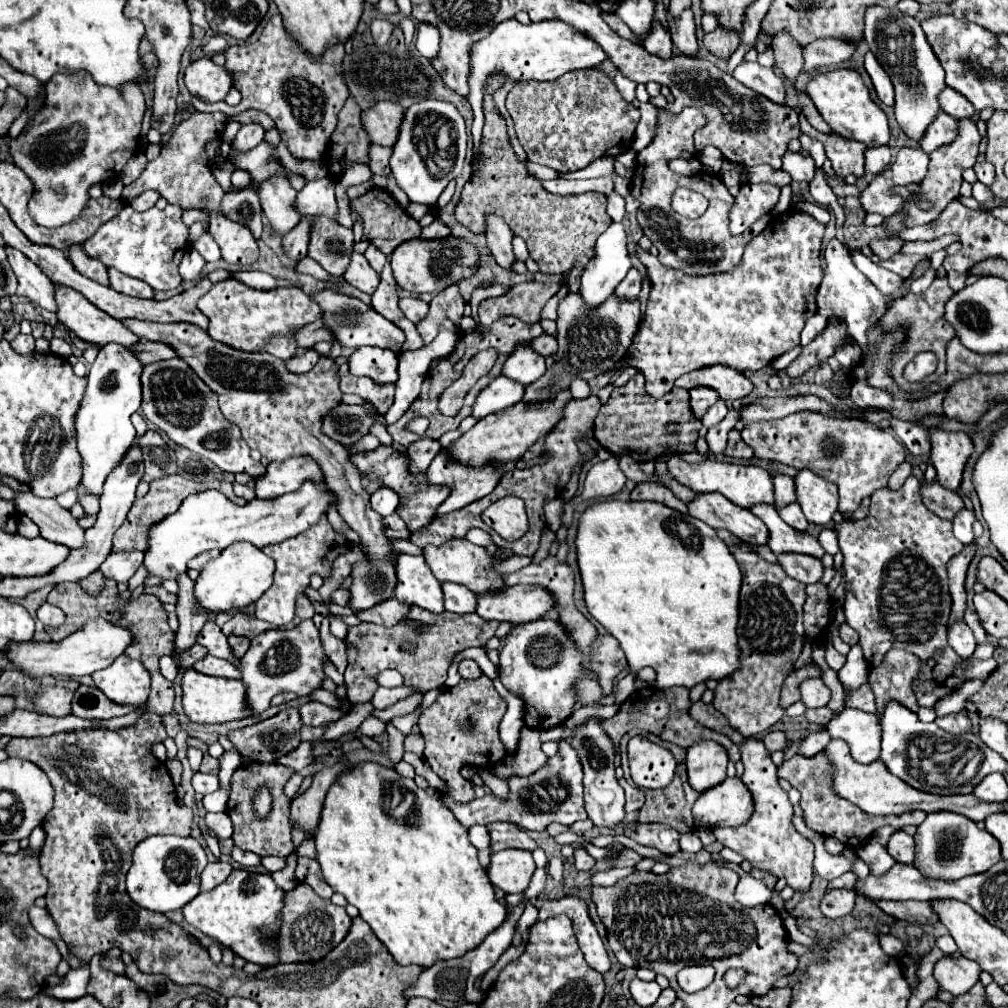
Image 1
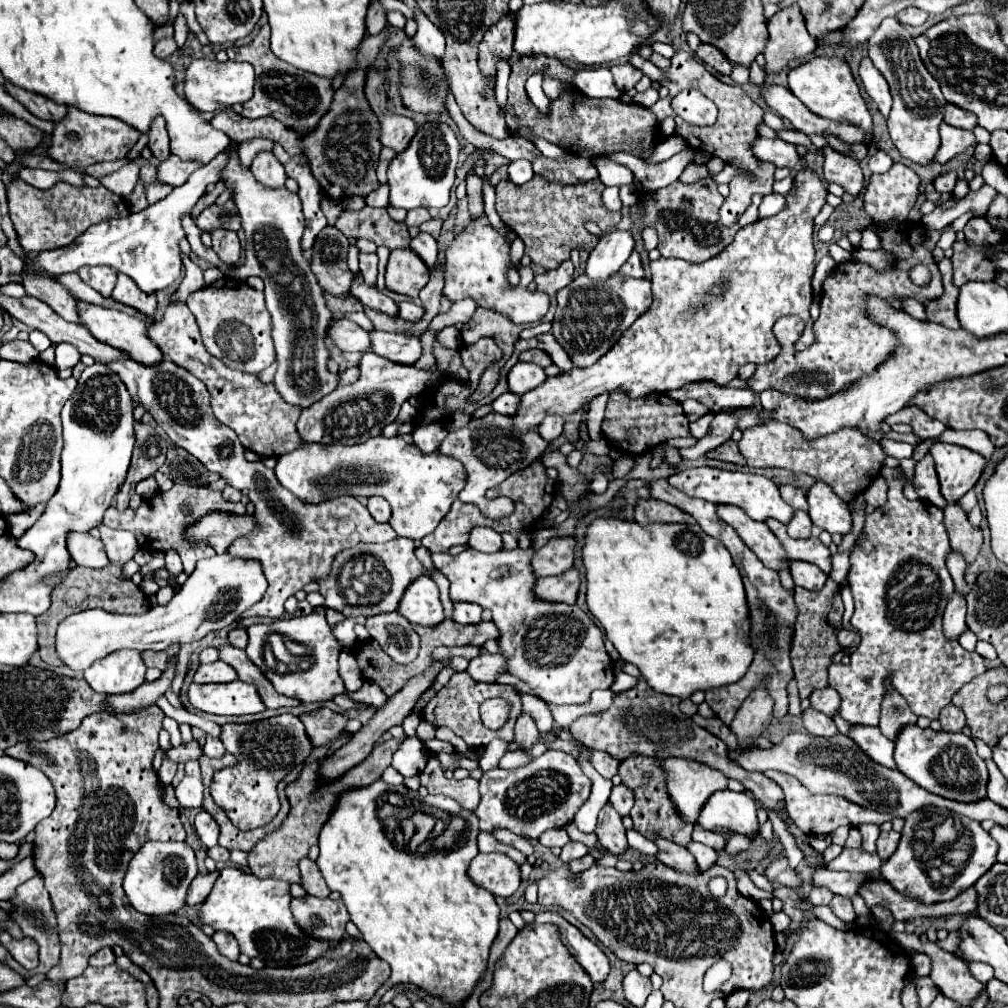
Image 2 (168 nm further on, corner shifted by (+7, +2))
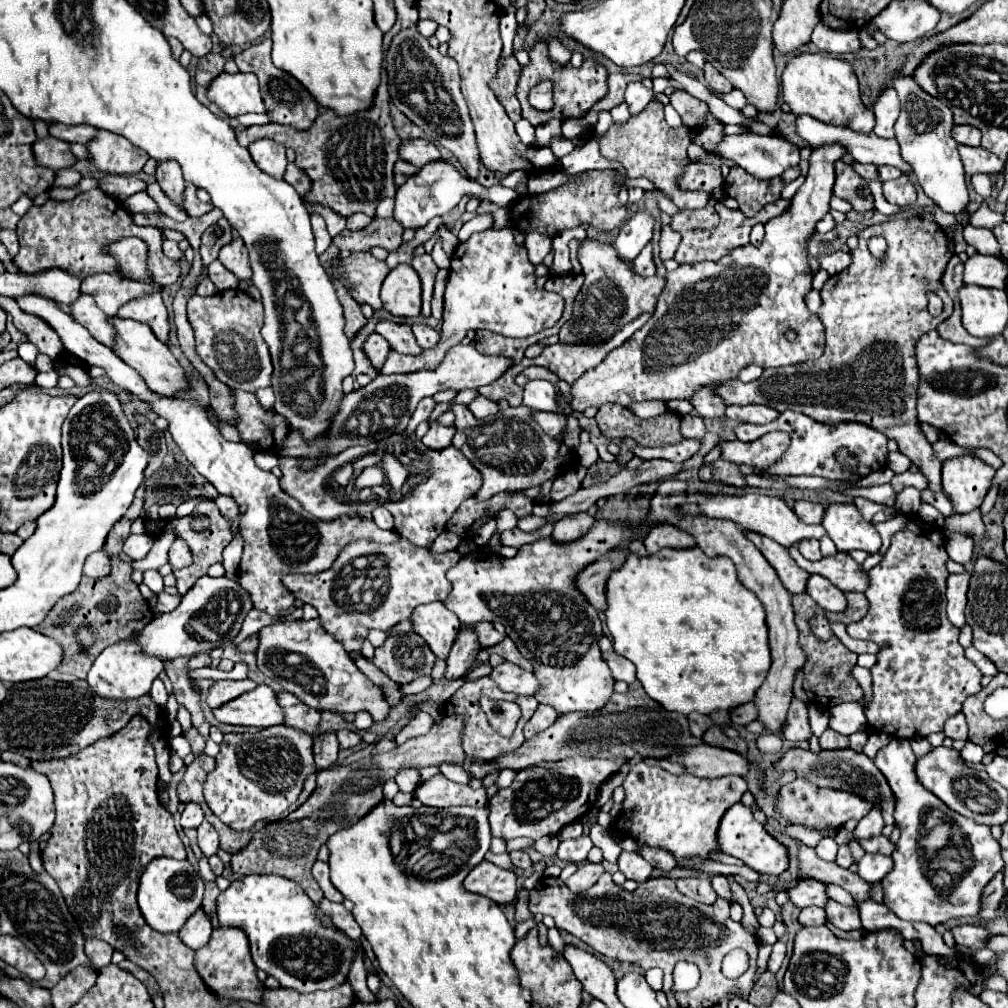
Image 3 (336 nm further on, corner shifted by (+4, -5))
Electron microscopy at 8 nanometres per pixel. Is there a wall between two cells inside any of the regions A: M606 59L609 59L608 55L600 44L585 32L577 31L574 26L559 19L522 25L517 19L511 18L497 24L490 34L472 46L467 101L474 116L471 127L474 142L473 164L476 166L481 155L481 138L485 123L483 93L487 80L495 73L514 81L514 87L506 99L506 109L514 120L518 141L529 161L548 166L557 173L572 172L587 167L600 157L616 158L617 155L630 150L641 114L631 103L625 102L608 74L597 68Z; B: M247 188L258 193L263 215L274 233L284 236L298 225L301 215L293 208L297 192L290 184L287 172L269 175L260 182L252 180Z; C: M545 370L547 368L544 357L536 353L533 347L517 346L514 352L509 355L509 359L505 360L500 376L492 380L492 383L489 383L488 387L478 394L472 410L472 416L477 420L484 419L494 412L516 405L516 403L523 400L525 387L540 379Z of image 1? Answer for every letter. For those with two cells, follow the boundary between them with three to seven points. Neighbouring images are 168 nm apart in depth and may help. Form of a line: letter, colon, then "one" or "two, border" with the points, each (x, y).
A: two, border (596, 68), (569, 70), (551, 80), (531, 79), (514, 82)
B: one
C: two, border (500, 374), (516, 380), (524, 388)

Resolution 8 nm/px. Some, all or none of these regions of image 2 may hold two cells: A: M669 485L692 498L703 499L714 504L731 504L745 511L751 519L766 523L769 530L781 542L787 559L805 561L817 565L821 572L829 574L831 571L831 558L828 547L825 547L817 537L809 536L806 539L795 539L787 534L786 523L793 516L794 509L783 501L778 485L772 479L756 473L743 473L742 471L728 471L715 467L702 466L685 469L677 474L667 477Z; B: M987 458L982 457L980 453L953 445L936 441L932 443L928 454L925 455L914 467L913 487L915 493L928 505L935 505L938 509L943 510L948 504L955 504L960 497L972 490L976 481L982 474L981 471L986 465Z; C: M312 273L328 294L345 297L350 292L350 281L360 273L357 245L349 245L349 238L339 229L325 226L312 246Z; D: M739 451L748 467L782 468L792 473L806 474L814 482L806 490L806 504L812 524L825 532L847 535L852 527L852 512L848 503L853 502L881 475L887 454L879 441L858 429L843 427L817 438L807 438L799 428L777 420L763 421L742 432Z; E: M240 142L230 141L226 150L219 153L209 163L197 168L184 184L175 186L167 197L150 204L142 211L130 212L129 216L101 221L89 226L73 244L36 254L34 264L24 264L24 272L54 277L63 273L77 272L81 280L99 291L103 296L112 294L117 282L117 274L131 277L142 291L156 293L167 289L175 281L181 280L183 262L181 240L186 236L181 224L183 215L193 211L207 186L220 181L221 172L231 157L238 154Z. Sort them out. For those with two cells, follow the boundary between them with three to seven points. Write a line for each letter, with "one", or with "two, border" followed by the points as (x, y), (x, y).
A: two, border (764, 522), (768, 517), (771, 517), (785, 524)
B: two, border (928, 454), (934, 464), (940, 492), (948, 503)
C: two, border (350, 246), (346, 255), (346, 266), (353, 275)
D: two, border (814, 480), (822, 480), (846, 504)
E: two, border (75, 271), (83, 265), (105, 264), (118, 272)

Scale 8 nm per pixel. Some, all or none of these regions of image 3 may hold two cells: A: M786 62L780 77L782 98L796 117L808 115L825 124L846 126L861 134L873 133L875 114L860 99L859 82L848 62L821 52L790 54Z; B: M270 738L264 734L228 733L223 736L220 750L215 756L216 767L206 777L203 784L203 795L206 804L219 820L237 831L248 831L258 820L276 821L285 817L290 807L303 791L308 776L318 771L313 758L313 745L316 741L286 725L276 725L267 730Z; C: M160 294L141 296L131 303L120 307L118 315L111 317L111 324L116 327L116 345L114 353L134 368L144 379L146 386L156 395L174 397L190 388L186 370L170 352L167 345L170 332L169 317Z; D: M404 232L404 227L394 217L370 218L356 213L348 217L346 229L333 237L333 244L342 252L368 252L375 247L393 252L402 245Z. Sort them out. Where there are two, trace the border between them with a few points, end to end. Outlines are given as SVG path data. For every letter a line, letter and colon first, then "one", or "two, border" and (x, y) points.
A: one
B: one
C: two, border (116, 315), (121, 318), (131, 318), (140, 321), (158, 339), (166, 344)
D: two, border (373, 218), (360, 229), (346, 229)

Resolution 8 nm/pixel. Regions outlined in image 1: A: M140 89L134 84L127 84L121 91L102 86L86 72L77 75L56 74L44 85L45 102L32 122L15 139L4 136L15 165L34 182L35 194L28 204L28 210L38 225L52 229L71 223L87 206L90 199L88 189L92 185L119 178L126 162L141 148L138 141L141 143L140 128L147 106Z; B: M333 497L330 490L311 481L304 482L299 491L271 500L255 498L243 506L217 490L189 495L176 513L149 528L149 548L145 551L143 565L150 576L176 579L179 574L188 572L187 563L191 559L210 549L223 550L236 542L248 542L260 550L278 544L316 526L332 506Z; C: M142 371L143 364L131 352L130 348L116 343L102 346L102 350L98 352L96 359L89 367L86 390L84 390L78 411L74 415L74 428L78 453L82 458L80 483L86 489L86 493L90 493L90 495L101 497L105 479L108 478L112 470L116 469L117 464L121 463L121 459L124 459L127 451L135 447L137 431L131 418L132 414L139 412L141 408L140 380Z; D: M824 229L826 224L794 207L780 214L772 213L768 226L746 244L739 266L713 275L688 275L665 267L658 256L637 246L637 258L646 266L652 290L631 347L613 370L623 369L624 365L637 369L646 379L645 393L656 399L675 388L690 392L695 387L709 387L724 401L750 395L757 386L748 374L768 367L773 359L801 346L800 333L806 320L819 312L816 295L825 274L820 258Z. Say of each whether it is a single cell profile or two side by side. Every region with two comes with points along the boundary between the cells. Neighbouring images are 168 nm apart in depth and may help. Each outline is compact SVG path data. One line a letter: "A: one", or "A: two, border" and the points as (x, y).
A: one
B: one
C: one
D: two, border (747, 374), (731, 366), (711, 364), (682, 374), (674, 382), (675, 387)

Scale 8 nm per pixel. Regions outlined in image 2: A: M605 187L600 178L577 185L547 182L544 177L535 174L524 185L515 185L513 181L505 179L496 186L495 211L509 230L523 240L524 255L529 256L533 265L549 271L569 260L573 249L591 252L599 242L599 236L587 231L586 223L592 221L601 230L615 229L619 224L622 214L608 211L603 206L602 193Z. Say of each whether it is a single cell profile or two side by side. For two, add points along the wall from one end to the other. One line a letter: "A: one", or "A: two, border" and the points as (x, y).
A: one

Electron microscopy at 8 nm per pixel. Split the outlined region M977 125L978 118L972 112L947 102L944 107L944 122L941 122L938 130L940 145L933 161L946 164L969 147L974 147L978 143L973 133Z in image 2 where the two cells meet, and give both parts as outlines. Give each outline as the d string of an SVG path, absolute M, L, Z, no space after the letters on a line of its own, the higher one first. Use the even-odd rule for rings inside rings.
M947 102L944 107L944 123L958 129L973 130L978 125L978 118L972 112Z
M941 122L939 126L940 145L935 153L934 160L943 165L954 157L959 156L969 147L974 147L978 142L973 130L958 129L947 123Z

